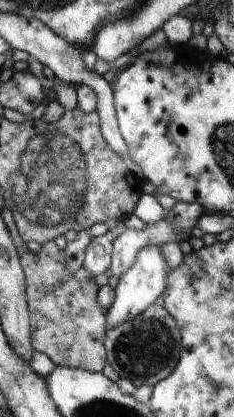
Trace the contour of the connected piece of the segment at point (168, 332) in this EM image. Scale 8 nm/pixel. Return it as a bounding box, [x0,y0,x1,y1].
[104,301,181,387]

